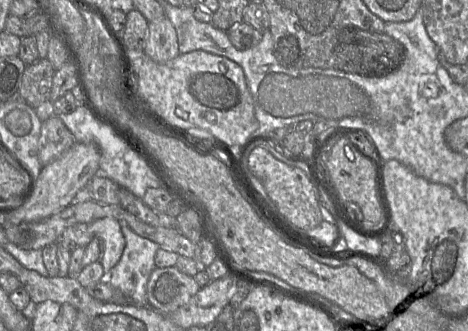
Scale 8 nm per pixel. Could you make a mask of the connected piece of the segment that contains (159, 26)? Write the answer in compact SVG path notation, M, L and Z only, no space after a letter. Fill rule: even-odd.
M167 16L148 23L144 53L157 63L165 63L180 54L175 27Z

